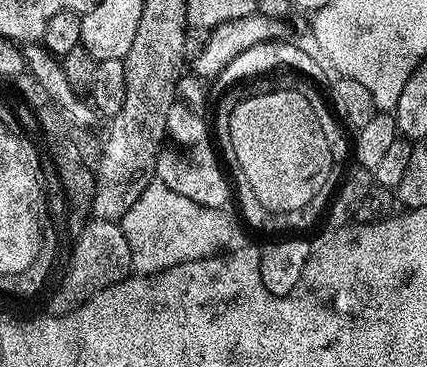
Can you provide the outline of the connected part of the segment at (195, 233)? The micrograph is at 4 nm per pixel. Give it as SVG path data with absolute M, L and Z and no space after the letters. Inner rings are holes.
M155 181L120 219L132 252L132 267L139 275L161 274L192 260L219 253L230 234L225 213L201 206Z

